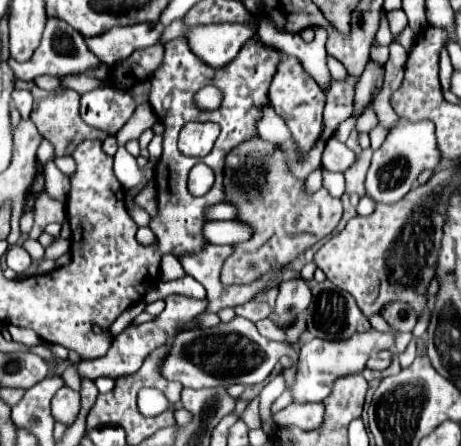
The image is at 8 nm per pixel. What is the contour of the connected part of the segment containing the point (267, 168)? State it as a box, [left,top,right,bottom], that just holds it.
[221,136,343,284]

